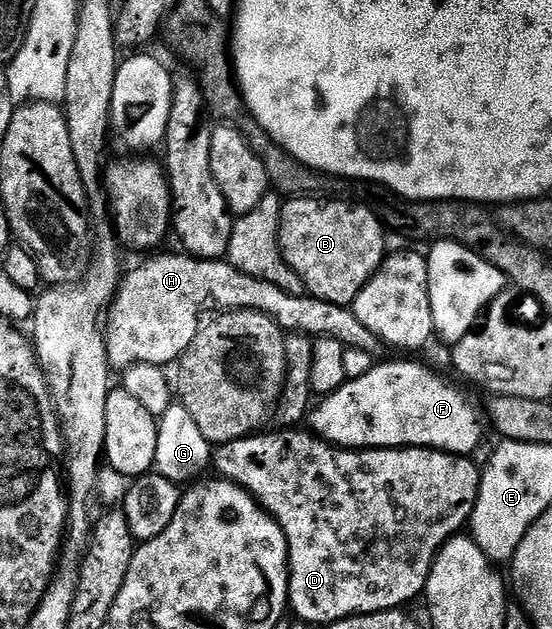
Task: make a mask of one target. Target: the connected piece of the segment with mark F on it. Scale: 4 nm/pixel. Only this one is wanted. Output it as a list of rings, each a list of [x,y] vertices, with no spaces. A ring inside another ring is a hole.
[[[385,362],[358,378],[350,377],[345,385],[322,402],[325,403],[313,414],[312,433],[347,450],[423,446],[430,450],[444,450],[447,454],[473,456],[485,438],[487,418],[482,407],[480,410],[455,383],[440,378],[435,371],[417,362]]]

